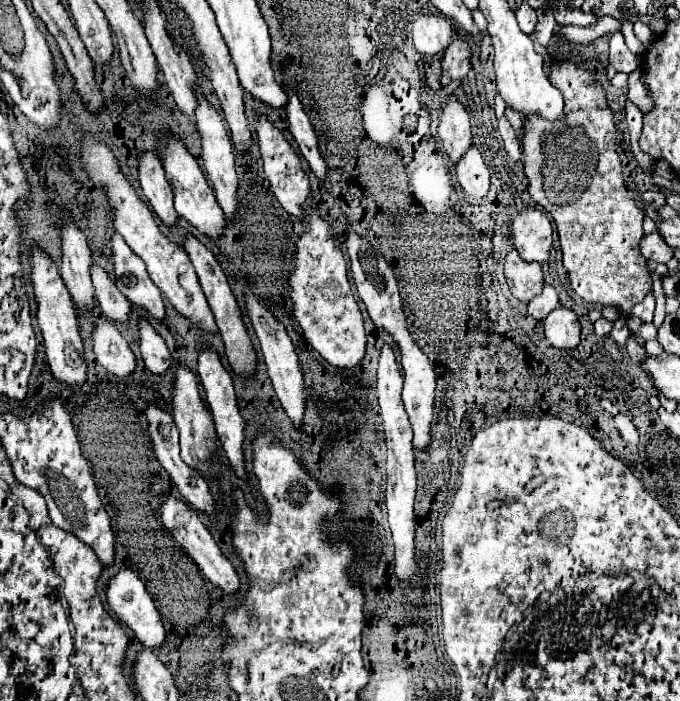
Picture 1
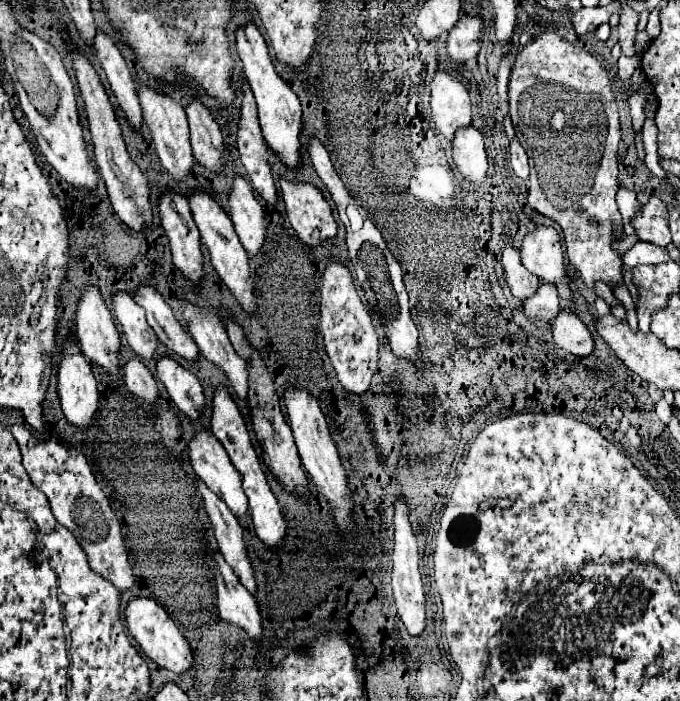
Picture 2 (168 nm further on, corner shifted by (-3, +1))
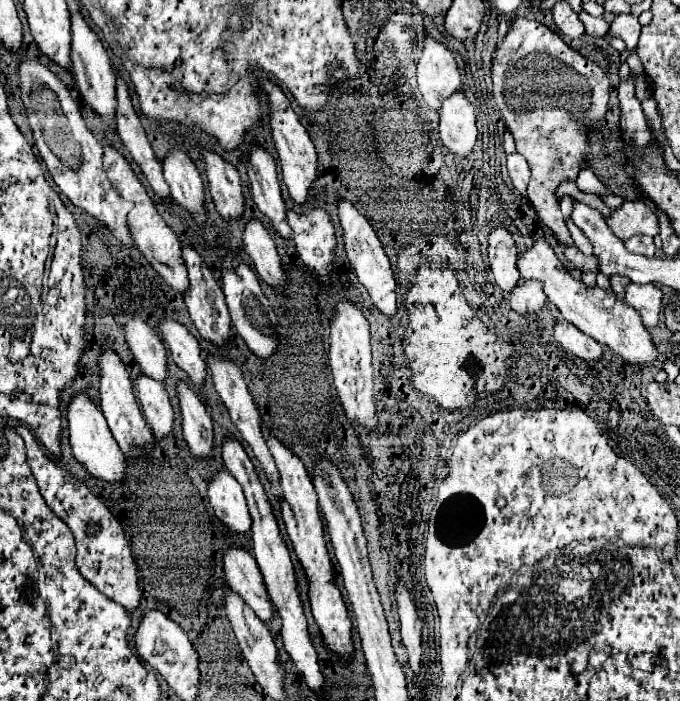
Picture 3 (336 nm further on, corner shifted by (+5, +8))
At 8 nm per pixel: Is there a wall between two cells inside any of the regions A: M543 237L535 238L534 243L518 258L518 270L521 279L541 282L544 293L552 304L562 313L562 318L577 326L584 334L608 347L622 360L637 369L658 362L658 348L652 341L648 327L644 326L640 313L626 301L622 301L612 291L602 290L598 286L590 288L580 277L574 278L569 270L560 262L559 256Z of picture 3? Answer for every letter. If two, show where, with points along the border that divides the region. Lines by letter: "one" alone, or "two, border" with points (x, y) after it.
A: one

